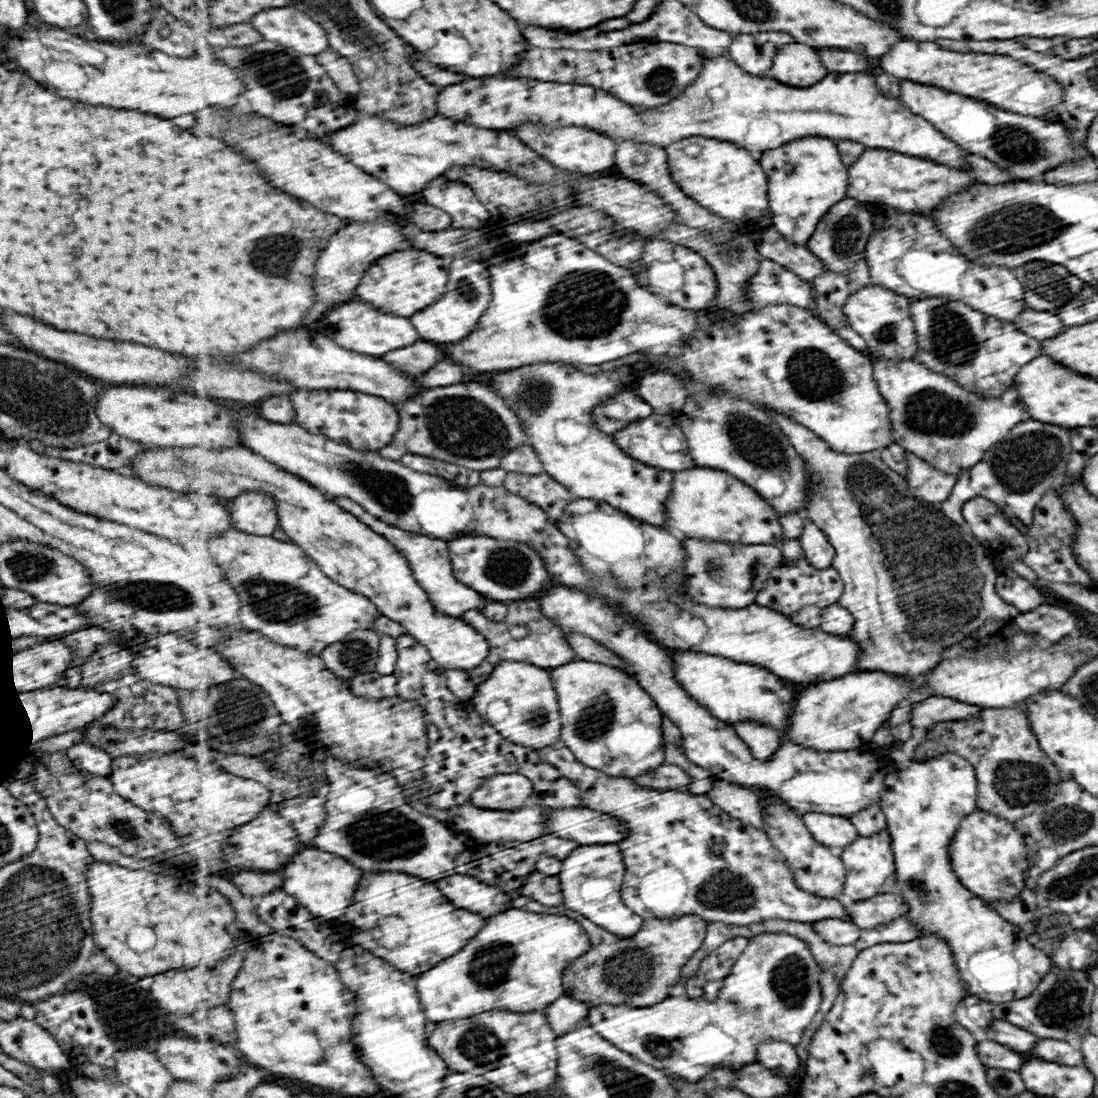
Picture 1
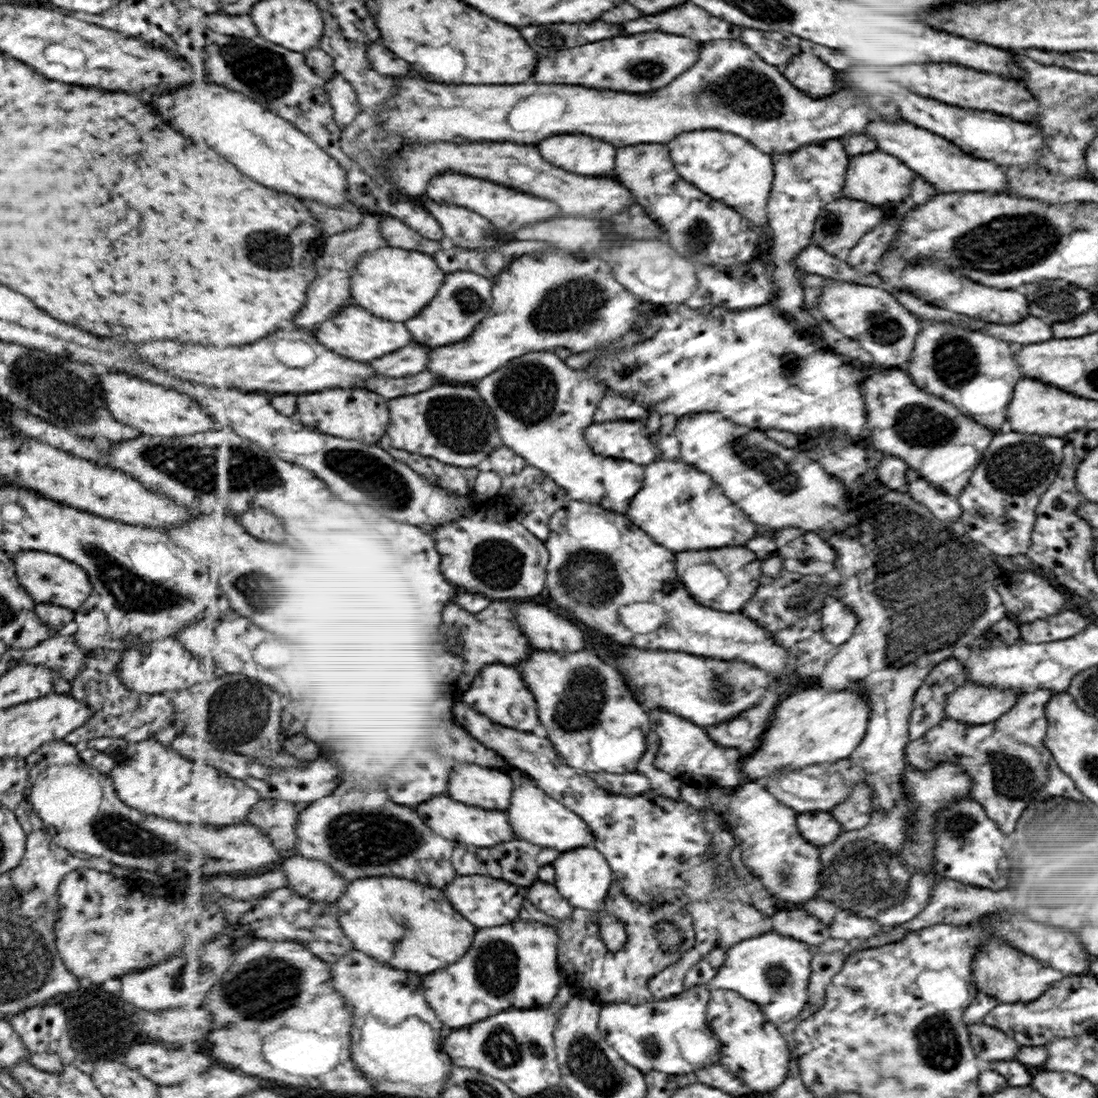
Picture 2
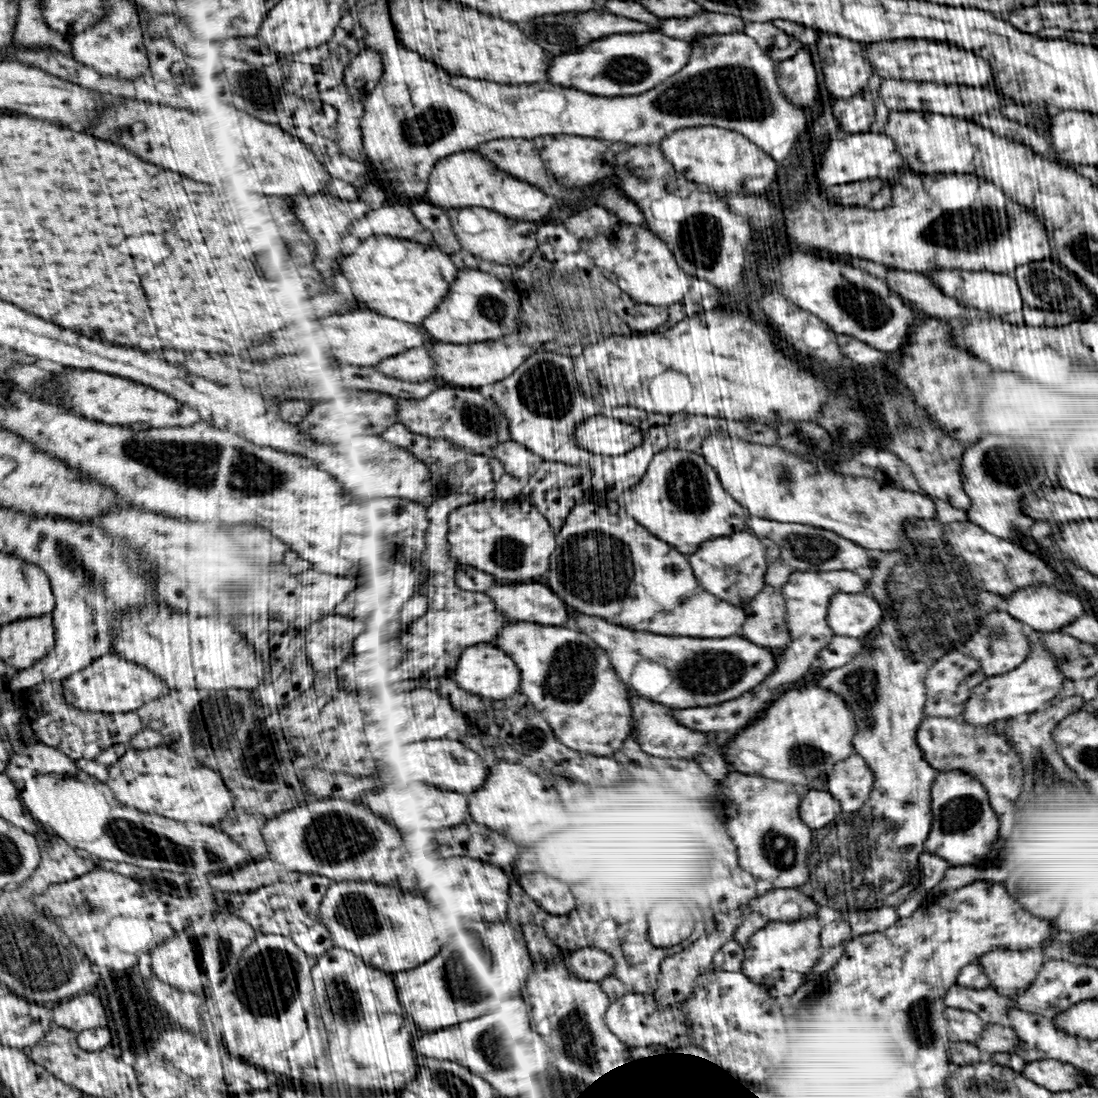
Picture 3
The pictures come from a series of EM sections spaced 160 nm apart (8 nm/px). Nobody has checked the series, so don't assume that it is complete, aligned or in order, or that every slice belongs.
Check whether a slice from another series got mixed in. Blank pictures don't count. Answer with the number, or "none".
none

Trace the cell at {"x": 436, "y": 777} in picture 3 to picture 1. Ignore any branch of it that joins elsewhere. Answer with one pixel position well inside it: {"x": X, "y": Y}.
{"x": 503, "y": 792}

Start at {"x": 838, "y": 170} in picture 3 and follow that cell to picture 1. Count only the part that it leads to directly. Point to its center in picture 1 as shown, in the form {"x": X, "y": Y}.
{"x": 910, "y": 184}

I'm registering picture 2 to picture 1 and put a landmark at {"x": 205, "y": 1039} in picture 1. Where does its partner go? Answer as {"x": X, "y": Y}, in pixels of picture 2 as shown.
{"x": 193, "y": 1046}

